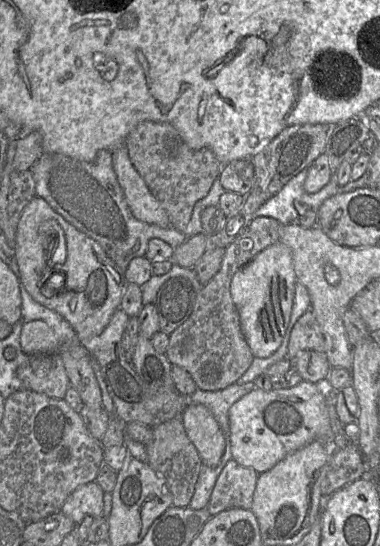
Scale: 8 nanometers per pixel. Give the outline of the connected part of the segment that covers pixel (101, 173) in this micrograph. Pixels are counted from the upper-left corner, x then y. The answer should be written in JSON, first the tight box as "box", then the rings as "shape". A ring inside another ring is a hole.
{"box":[30,149,186,271],"shape":[[[108,149],[98,151],[91,162],[44,152],[30,170],[36,196],[45,199],[65,220],[98,242],[107,256],[124,271],[133,258],[145,256],[149,240],[162,239],[173,248],[186,240],[186,235],[173,227],[162,228],[133,216],[113,168],[112,152]]]}

